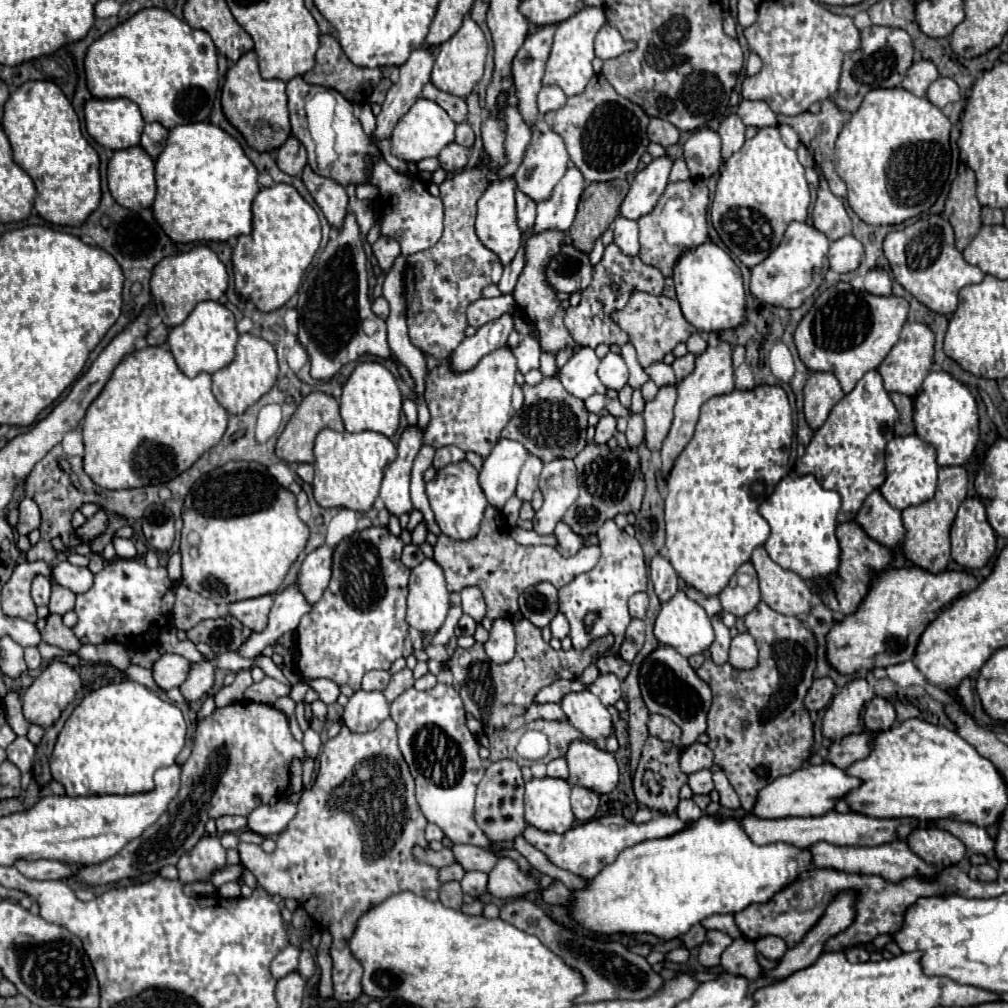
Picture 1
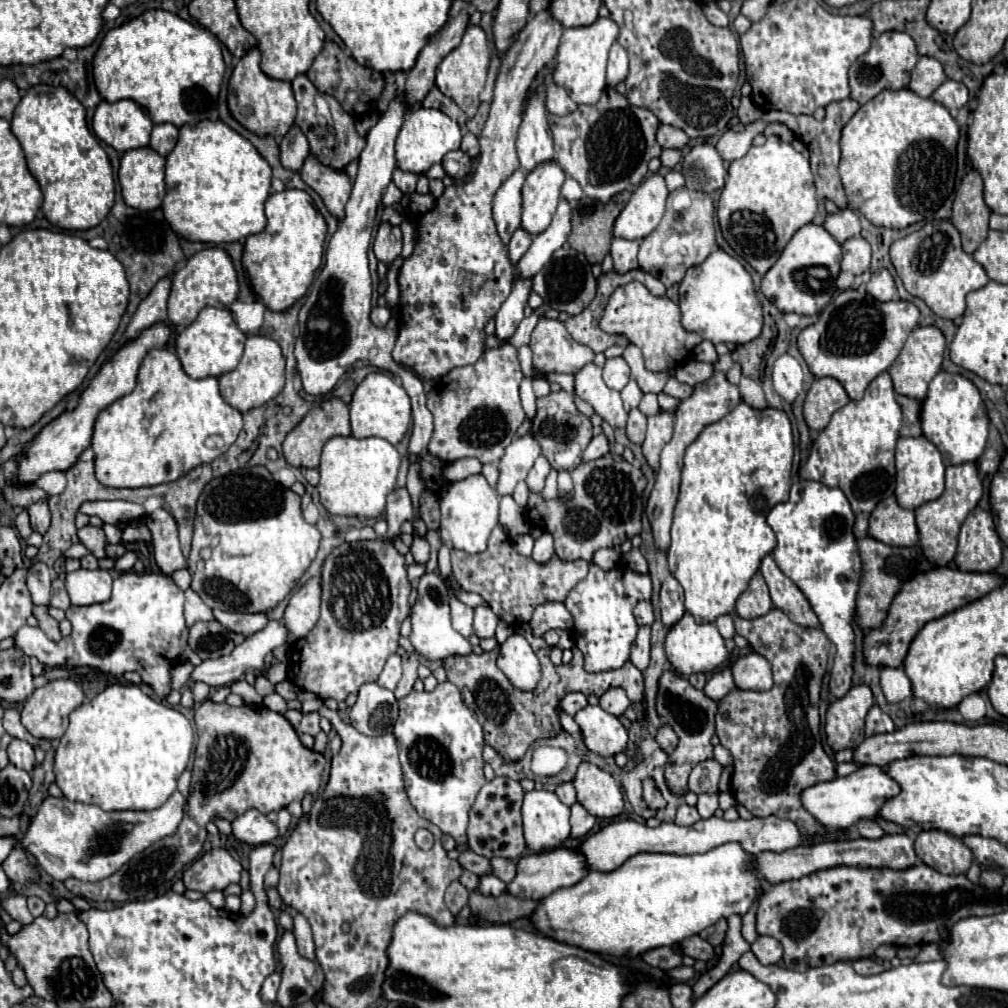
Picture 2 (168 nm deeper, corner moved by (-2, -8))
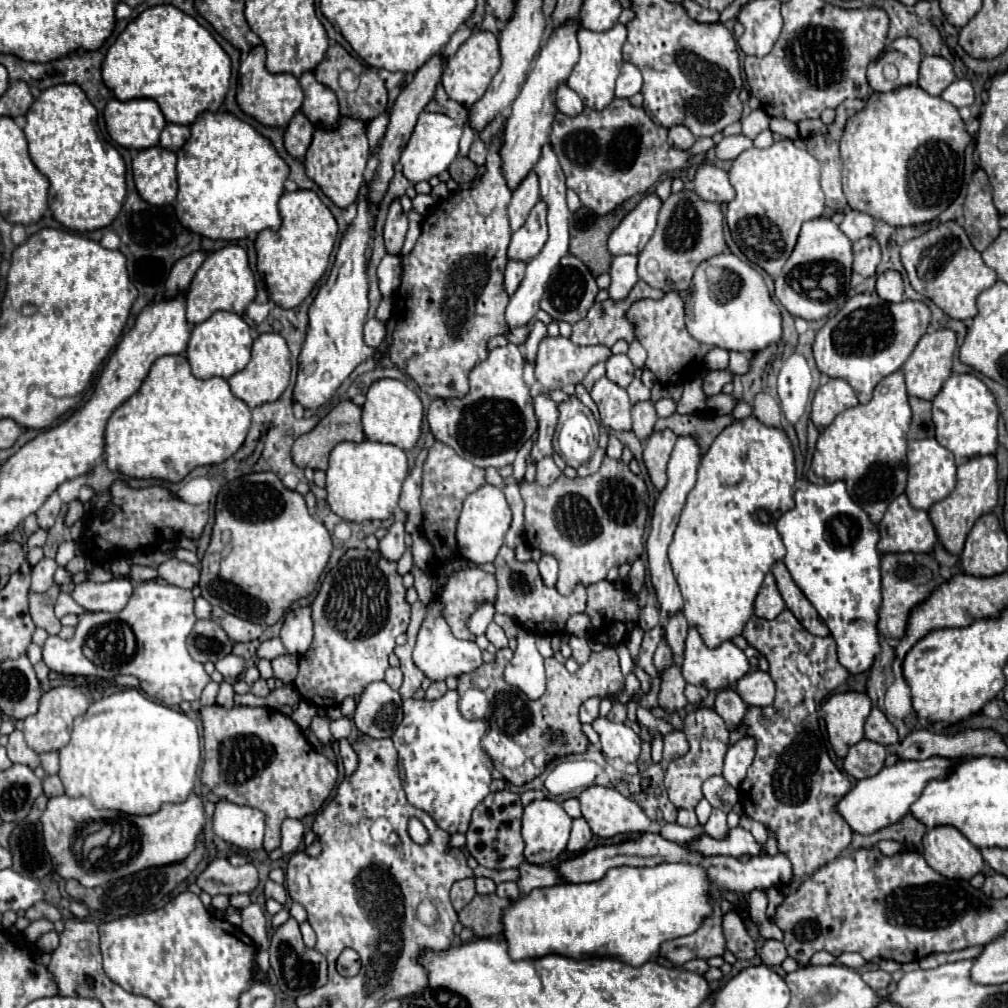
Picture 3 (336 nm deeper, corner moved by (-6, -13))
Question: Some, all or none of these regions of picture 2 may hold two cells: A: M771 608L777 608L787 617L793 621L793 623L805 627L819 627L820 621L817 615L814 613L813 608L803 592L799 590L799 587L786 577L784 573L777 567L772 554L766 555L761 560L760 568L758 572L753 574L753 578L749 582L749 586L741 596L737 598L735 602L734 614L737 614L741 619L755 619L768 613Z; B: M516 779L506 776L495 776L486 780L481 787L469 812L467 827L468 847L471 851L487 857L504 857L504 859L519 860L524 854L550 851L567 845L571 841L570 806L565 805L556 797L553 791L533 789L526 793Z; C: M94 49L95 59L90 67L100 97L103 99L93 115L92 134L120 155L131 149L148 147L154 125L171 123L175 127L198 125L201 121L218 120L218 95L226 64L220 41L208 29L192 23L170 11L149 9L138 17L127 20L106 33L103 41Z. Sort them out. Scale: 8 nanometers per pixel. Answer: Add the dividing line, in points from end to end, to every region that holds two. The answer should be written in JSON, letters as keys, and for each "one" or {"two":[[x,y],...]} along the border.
{"A":{"two":[[758,572],[761,574],[766,585],[773,607]]},"B":{"two":[[525,792],[521,803],[521,825],[527,851]]},"C":{"two":[[103,100],[109,102],[122,98],[134,100],[147,113],[154,124]]}}

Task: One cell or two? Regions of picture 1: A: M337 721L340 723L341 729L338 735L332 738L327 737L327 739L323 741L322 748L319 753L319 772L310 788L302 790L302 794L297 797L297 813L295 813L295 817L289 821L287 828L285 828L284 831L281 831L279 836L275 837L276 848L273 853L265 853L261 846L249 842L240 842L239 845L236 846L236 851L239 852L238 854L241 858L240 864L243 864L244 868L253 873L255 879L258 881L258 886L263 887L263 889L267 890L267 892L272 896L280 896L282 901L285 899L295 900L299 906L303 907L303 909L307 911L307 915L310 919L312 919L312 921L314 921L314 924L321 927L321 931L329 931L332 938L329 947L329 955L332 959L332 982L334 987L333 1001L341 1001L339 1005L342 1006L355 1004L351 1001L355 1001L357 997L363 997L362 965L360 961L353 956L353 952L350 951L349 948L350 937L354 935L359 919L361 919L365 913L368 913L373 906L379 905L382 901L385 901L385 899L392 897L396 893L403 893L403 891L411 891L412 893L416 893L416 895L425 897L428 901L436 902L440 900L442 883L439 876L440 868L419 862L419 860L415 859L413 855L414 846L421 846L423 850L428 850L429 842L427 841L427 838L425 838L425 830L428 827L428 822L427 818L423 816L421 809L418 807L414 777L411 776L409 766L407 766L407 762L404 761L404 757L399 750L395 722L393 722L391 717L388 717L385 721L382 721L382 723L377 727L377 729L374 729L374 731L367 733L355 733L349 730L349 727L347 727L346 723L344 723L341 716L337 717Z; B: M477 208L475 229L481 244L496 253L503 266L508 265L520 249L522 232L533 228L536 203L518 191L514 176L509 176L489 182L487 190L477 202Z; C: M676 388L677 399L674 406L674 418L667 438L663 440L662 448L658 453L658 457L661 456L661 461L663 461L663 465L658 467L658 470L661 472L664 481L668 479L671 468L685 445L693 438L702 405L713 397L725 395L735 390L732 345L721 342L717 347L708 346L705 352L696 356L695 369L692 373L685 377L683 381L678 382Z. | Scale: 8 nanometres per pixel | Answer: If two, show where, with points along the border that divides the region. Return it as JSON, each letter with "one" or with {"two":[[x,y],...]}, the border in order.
{"A":"one","B":{"two":[[517,189],[515,191],[516,224],[522,231]]},"C":"one"}

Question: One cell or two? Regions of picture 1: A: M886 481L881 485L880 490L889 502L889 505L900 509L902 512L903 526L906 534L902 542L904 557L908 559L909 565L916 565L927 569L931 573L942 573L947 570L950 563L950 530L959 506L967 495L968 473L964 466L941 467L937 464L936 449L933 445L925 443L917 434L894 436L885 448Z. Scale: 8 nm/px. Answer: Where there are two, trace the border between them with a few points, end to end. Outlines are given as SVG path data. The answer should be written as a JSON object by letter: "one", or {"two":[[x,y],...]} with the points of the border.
{"A":{"two":[[940,466],[937,470],[937,483],[933,496],[923,502],[907,506],[902,512]]}}

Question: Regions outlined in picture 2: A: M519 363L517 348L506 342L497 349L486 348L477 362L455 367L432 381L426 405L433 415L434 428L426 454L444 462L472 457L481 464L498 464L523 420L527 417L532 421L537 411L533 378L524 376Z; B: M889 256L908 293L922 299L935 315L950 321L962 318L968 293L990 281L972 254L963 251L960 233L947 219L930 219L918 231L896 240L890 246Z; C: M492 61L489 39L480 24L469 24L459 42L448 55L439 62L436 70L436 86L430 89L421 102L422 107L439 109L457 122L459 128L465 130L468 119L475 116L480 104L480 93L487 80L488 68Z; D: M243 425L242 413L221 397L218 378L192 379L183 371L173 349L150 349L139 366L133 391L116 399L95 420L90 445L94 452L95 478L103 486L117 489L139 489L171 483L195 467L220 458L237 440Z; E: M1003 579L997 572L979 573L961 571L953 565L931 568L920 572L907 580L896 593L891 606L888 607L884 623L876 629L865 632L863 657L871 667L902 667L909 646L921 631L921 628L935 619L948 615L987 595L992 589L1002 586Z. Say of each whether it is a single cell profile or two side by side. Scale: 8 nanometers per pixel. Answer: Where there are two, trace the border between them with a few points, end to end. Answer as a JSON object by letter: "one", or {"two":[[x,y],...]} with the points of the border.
{"A":{"two":[[524,376],[518,385],[518,396],[521,402],[520,406],[526,416]]},"B":"one","C":{"two":[[435,86],[448,96],[468,118]]},"D":"one","E":"one"}

